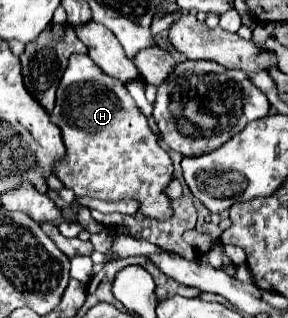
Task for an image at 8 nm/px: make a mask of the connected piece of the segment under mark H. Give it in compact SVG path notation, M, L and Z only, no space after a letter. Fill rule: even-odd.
M71 55L69 65L57 87L57 101L51 113L51 121L63 133L65 157L53 163L51 173L77 197L93 197L101 201L121 201L121 199L137 199L141 201L139 211L147 213L155 219L171 217L171 199L163 193L165 185L173 175L173 163L169 153L159 145L157 137L149 129L147 117L139 111L135 101L131 99L127 87L113 77L107 77L89 55Z

